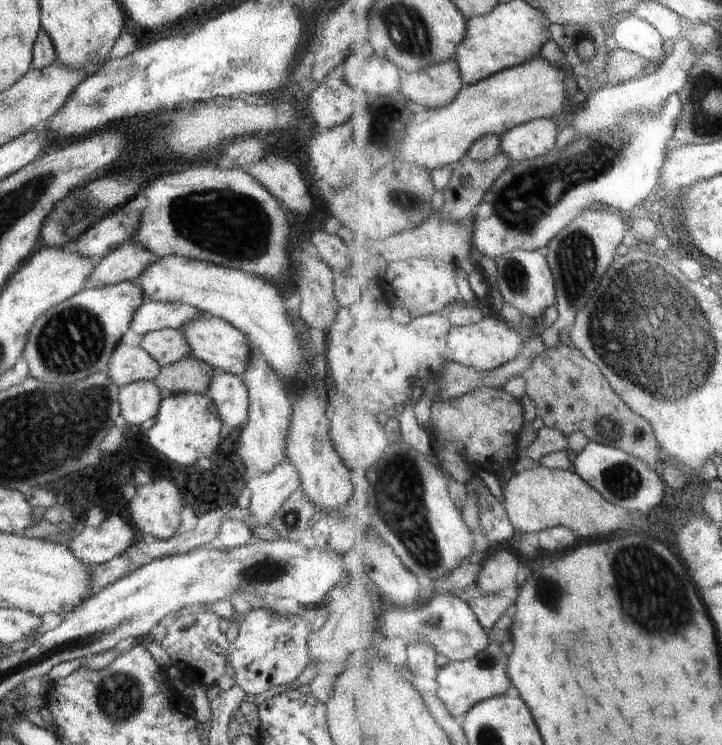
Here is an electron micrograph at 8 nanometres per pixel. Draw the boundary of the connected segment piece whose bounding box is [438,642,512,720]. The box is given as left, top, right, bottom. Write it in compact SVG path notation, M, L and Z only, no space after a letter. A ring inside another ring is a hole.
M492 642L487 650L467 661L451 661L440 669L438 694L451 709L452 714L464 719L468 712L485 700L508 694L512 680L508 676L508 654L496 642Z

